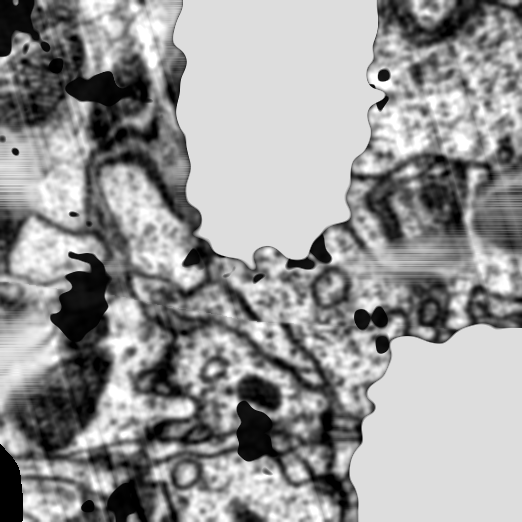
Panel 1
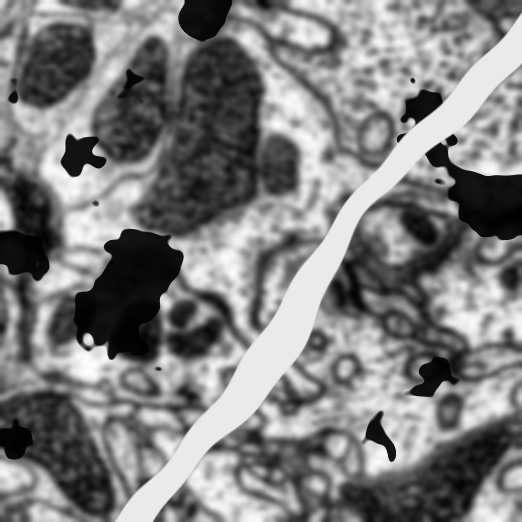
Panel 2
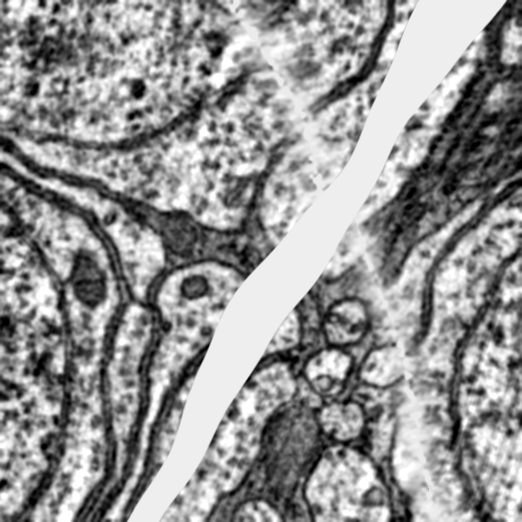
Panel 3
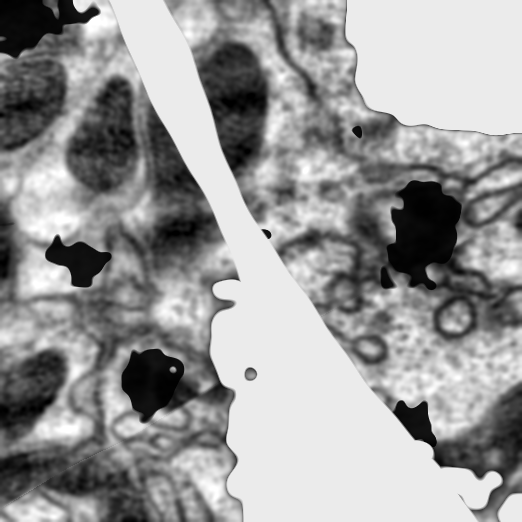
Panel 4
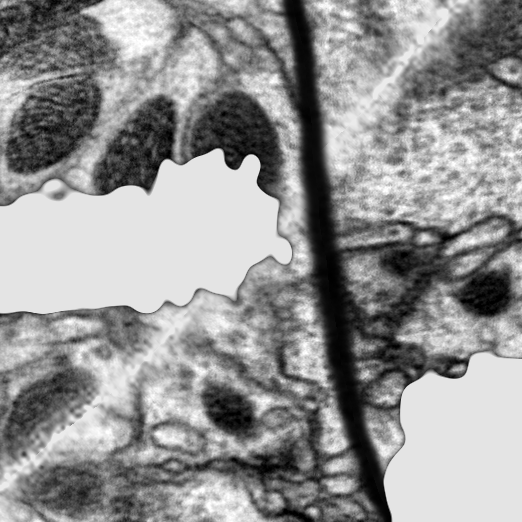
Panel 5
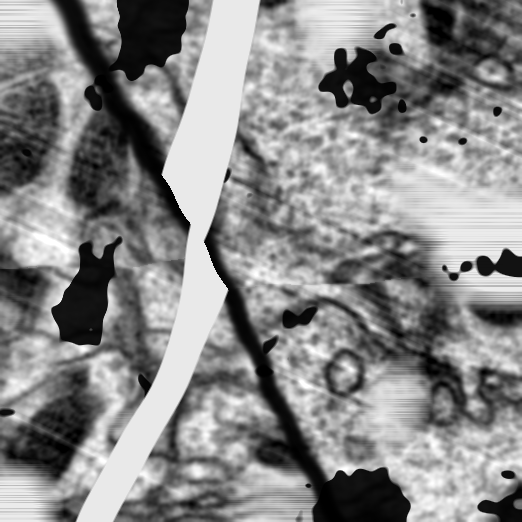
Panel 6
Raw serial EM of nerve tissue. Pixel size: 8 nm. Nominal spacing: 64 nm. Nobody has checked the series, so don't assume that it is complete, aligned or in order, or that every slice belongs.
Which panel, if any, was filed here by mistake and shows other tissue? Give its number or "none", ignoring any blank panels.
3

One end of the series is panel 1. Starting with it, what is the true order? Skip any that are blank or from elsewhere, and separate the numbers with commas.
1, 6, 5, 4, 2

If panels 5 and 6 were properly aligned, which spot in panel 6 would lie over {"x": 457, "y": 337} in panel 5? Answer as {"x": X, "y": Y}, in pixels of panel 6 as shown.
{"x": 481, "y": 347}

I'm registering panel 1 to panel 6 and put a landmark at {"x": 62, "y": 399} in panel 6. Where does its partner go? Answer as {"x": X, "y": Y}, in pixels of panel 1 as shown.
{"x": 82, "y": 348}

